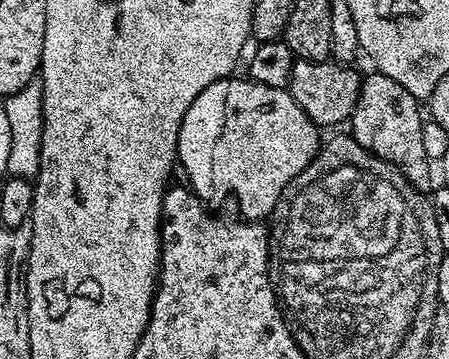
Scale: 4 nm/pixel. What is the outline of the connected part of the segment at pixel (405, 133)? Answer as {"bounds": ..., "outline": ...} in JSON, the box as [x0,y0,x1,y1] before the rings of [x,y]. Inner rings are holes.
{"bounds":[349,70,433,193],"outline":[[[372,70],[370,74],[363,75],[361,93],[357,97],[357,105],[353,109],[349,120],[351,138],[355,139],[357,145],[361,145],[366,151],[372,151],[373,154],[381,157],[387,163],[392,163],[406,177],[410,186],[416,187],[418,191],[424,193],[430,192],[433,187],[433,182],[431,183],[431,163],[427,160],[427,139],[423,136],[425,115],[424,112],[423,115],[419,112],[420,100],[415,99],[413,93],[409,93],[407,89],[401,89],[401,85],[397,85],[397,81],[393,81],[393,77],[385,77],[377,70]]]}

